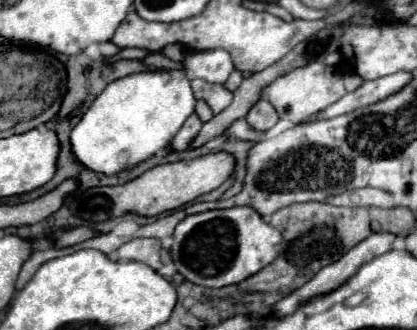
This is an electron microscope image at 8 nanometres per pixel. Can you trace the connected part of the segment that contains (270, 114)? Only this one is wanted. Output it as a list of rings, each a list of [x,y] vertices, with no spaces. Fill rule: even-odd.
[[[262,98],[262,100],[248,112],[246,120],[248,120],[248,124],[252,124],[256,130],[266,132],[266,130],[270,130],[270,128],[278,122],[278,114],[276,114],[276,110],[272,108],[272,104],[270,104],[266,98]]]

